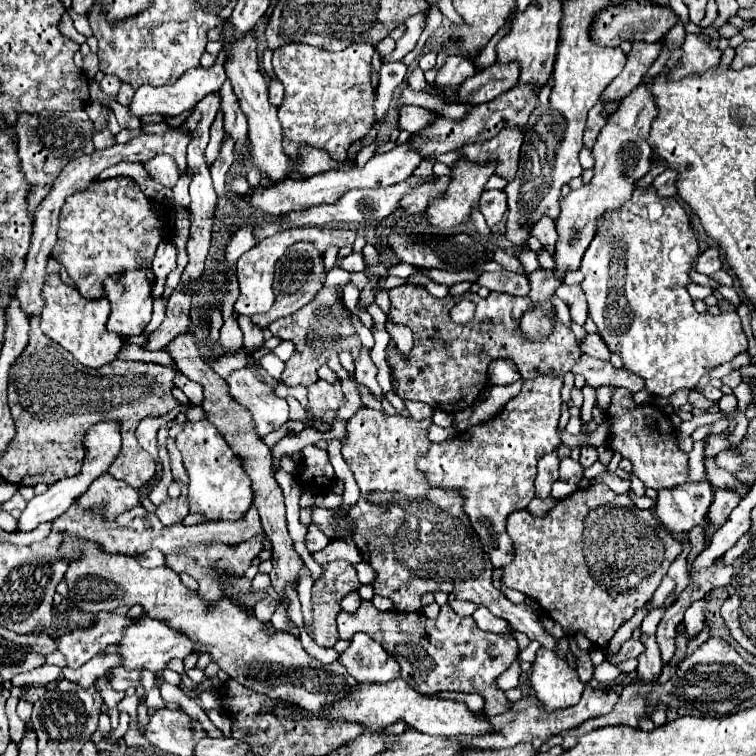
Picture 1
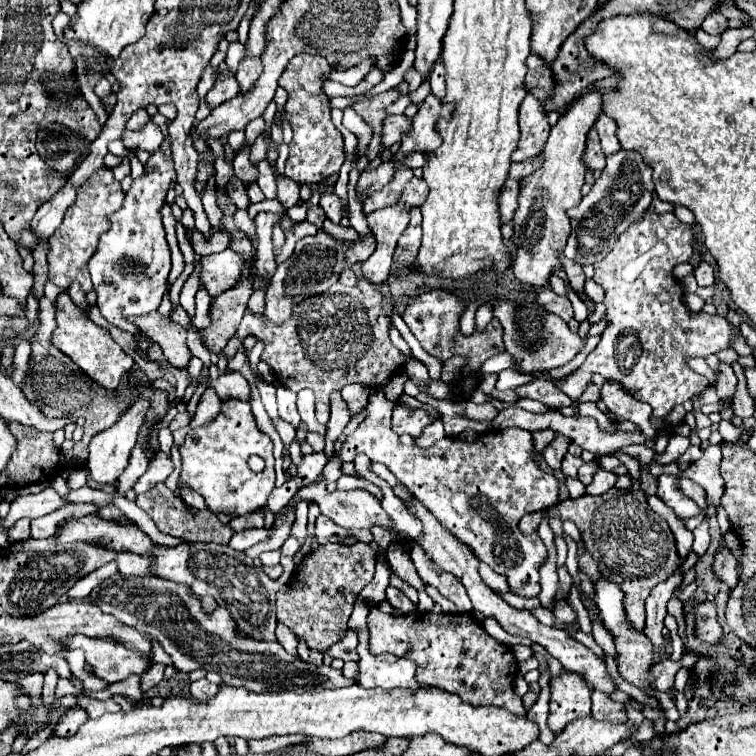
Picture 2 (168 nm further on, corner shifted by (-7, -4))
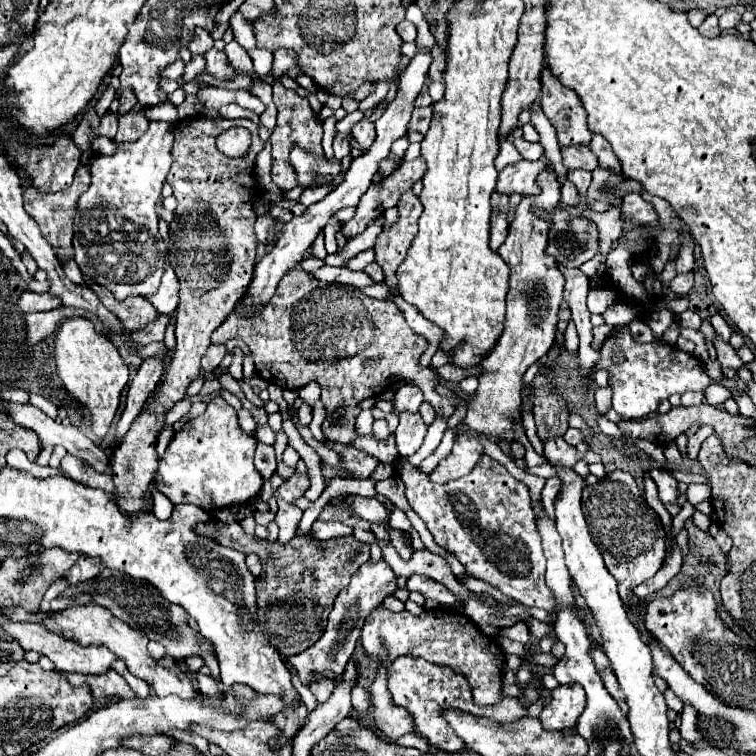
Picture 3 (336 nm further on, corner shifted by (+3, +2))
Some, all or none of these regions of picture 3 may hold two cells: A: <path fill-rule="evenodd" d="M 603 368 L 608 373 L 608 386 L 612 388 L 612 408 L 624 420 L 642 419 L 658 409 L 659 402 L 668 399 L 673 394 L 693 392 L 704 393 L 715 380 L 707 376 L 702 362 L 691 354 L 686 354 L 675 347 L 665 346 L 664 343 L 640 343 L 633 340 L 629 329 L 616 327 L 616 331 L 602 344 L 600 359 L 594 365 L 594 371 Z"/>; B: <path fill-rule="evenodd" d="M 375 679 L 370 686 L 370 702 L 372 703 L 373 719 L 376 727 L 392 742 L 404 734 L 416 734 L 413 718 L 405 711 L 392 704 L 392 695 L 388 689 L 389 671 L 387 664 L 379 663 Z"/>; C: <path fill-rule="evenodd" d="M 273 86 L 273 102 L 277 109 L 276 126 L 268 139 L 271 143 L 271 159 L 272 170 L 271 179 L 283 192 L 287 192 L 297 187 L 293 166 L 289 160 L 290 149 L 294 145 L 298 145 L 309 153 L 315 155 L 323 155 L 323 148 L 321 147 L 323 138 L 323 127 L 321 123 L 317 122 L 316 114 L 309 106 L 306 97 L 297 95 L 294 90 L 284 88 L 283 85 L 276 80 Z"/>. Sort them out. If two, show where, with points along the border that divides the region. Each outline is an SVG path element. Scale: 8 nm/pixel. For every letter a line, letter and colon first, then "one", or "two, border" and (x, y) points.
A: one
B: one
C: one

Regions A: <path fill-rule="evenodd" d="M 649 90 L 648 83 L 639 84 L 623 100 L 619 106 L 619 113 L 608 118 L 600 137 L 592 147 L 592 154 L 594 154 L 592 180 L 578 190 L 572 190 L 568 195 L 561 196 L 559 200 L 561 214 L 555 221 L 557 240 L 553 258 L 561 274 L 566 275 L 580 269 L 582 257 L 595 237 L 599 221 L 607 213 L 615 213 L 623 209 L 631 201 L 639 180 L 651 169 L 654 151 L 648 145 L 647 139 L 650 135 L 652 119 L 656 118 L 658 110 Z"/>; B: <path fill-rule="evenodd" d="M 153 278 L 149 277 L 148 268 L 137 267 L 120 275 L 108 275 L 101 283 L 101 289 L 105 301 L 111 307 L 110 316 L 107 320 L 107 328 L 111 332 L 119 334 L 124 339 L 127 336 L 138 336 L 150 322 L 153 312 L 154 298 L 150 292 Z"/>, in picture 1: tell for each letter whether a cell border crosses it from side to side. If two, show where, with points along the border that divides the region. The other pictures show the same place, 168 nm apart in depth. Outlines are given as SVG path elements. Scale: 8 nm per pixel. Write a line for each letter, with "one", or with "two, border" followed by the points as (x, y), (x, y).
A: one
B: one

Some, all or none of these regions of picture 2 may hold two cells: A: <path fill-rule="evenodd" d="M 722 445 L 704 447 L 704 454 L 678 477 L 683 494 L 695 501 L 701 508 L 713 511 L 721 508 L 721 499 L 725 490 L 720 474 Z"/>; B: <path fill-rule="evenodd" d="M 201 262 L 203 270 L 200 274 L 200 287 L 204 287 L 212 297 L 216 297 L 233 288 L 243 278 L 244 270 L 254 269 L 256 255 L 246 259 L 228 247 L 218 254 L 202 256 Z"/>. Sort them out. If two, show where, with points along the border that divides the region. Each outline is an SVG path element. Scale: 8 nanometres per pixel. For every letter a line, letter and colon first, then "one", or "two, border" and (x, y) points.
A: two, border (684, 476), (695, 481), (704, 490), (706, 504), (709, 508)
B: one

